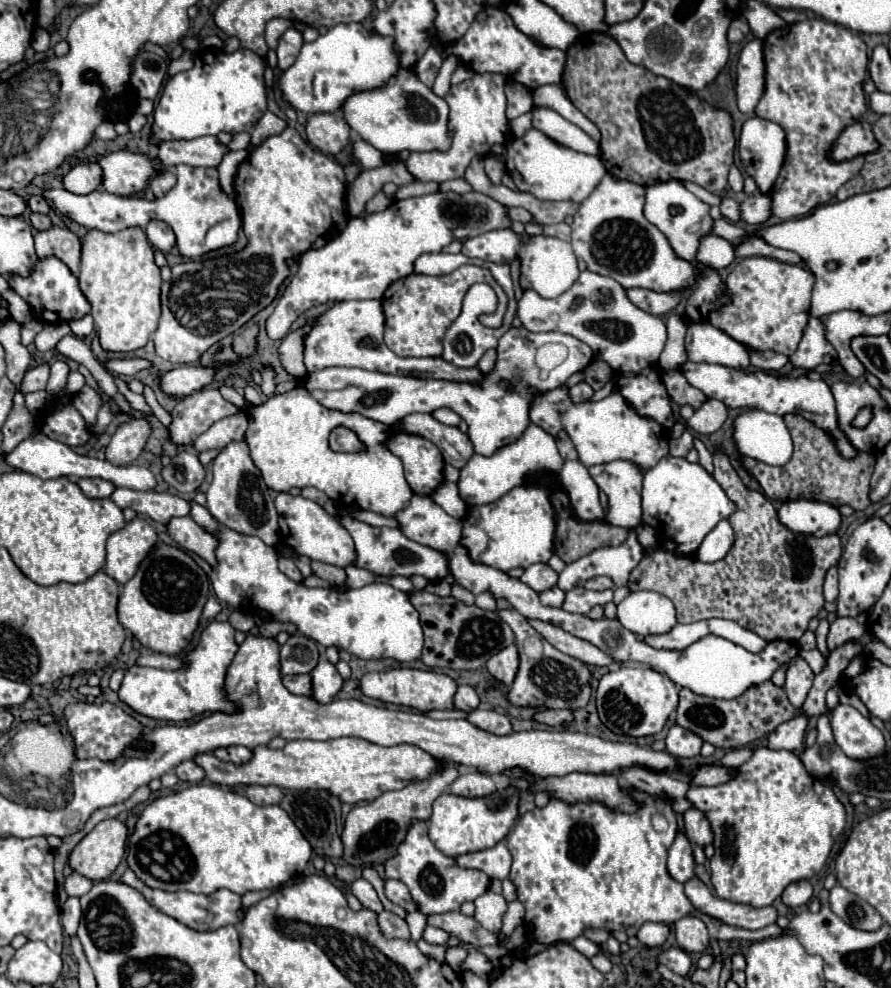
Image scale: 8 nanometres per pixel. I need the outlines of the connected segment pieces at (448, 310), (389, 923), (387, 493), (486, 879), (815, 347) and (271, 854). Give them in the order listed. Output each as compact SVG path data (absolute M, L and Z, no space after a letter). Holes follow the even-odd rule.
M460 266L458 270L444 274L444 276L422 276L422 274L410 274L406 278L396 280L382 298L384 314L386 314L386 334L384 342L386 346L398 354L398 356L432 356L440 358L442 356L442 338L446 328L458 318L462 298L466 290L476 284L476 282L486 282L496 290L498 296L498 310L496 314L484 314L482 324L488 328L500 328L508 298L504 290L498 286L498 282L492 278L492 274L486 268L480 266Z
M384 910L382 914L378 914L378 924L380 924L384 936L388 936L388 938L410 938L406 920L398 918L400 924L396 924L396 922L392 920L392 916L394 916L394 914L390 914L390 912L386 912L386 910Z
M294 388L286 394L268 398L262 406L248 408L250 426L246 442L254 464L260 468L268 488L288 492L292 488L314 486L330 500L342 506L358 506L380 516L394 516L410 504L414 492L410 490L404 468L398 456L386 448L388 426L364 418L360 414L342 414L318 404L304 388ZM344 426L358 434L364 450L334 452L328 446L328 436L334 428Z
M412 822L412 828L398 848L398 854L384 864L386 878L394 878L404 882L410 888L414 902L420 906L422 914L444 914L452 910L460 910L460 906L468 900L476 900L490 886L490 876L482 870L468 870L456 866L454 858L444 856L428 838L426 822Z
M810 318L798 350L790 356L790 362L796 368L812 370L818 364L830 364L836 360L834 346L826 340L826 330L820 318Z
M192 784L190 788L158 798L144 808L134 832L128 836L126 862L128 868L150 888L200 894L214 894L220 888L228 888L236 894L246 894L250 890L276 888L290 880L294 872L304 870L310 854L312 848L308 840L280 806L254 806L246 796L222 790L220 786Z

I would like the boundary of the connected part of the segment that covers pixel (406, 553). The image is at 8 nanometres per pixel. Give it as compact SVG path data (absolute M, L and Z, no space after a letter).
M338 516L340 524L350 532L350 536L354 538L354 544L356 544L356 566L360 568L366 568L366 570L372 570L374 574L386 574L386 576L424 576L428 580L434 580L434 578L444 578L448 576L448 560L442 552L438 550L432 550L428 546L422 546L410 538L406 538L402 534L402 530L398 528L376 528L376 526L370 526L370 524L364 524L352 516Z

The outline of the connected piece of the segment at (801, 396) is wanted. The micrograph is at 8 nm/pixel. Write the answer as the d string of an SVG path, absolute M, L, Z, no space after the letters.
M686 362L680 372L686 376L686 380L704 392L706 398L716 398L724 402L728 408L762 408L766 412L784 416L784 414L802 414L818 428L828 432L834 440L836 447L844 458L854 458L858 452L852 444L848 444L846 435L838 427L836 404L830 388L824 380L810 380L806 376L800 378L776 378L764 372L746 372L736 368L726 368L718 364L696 364Z

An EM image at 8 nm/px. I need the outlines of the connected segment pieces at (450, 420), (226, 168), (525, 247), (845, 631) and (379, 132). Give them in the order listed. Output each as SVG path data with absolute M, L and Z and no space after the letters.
M438 408L438 410L432 412L432 416L434 416L438 422L446 424L446 426L458 426L458 422L462 420L462 418L460 418L454 410L450 410L450 408Z
M238 150L238 152L228 152L224 156L224 160L220 162L218 166L218 172L220 172L220 184L224 188L224 192L228 196L234 196L234 190L232 190L232 182L234 182L234 176L236 176L236 170L240 166L240 162L248 156L246 150Z
M512 228L490 230L476 238L464 240L462 254L470 256L470 258L482 258L482 260L506 262L506 264L512 264L514 260L518 260L522 290L534 290L542 298L556 298L556 296L564 294L578 280L578 274L580 274L570 242L564 242L554 236L544 236L544 234L540 234L540 236L516 234Z
M864 614L856 616L856 618L836 618L830 624L828 648L834 650L848 640L858 640L864 634L866 634L866 616Z
M402 68L396 76L388 80L386 86L352 94L344 106L342 114L352 130L360 134L376 150L386 156L398 156L402 150L408 152L446 152L452 142L452 130L448 128L448 104L444 98L436 96L428 86L424 86L412 70Z

